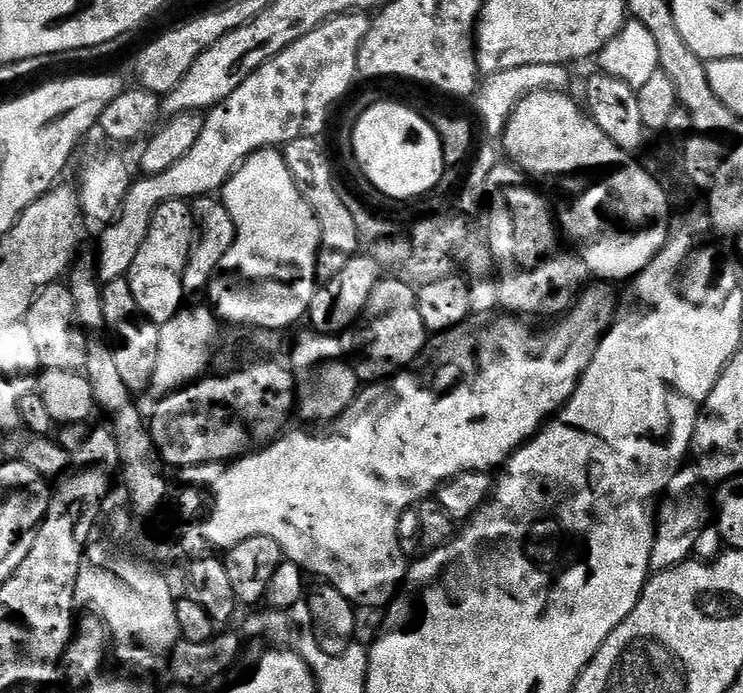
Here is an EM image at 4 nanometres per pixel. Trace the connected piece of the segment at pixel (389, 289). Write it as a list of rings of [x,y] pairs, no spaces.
[[[395,278],[377,280],[362,319],[339,337],[343,359],[360,382],[387,380],[415,365],[429,340],[430,334],[418,314],[416,289]]]

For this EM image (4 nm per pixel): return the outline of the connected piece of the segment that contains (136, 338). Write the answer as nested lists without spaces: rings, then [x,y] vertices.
[[[127,279],[107,281],[102,289],[104,330],[112,345],[114,367],[131,392],[147,393],[158,361],[159,327],[154,321],[148,320],[146,314],[142,314],[138,302],[134,302],[134,290],[130,290]]]

